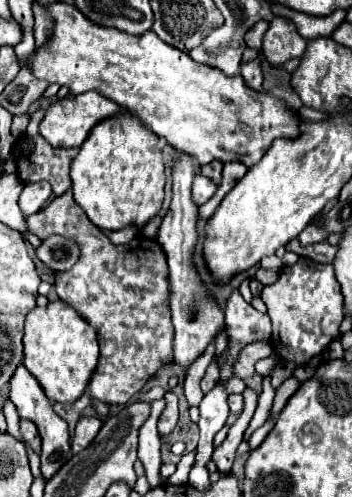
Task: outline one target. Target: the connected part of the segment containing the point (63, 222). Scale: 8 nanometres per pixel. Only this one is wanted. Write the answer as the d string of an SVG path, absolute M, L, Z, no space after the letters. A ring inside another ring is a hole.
M71 190L51 200L39 212L27 216L27 228L41 240L59 234L77 242L81 258L71 270L55 274L55 290L63 302L75 308L83 320L97 328L101 360L89 382L89 394L105 404L129 402L165 362L173 360L173 324L167 282L169 268L163 248L151 238L149 250L113 244L109 236L101 228L93 226L93 222L85 216L73 200ZM73 282L83 282L85 292L75 292Z

